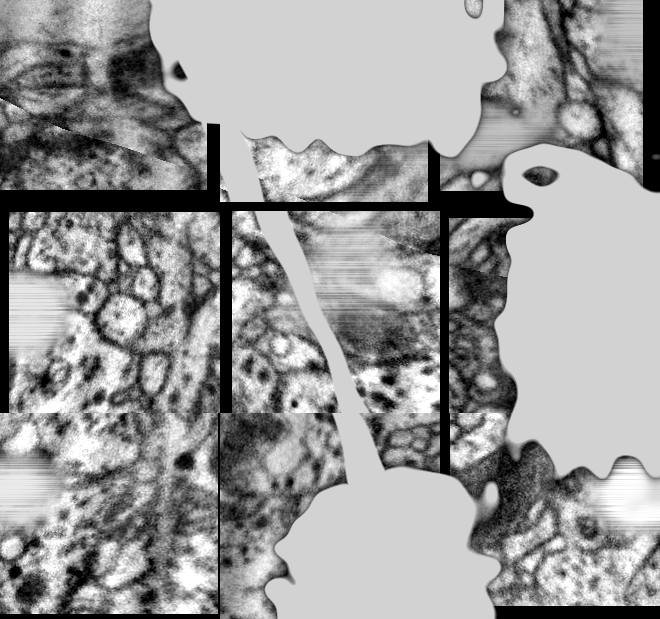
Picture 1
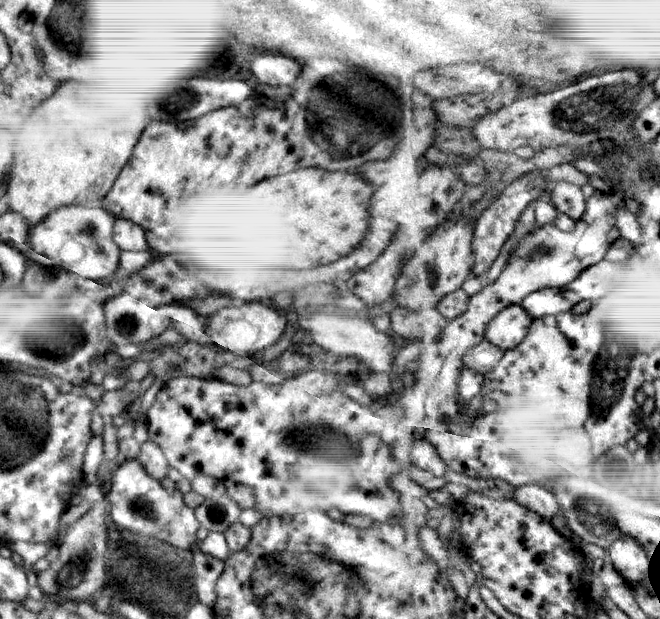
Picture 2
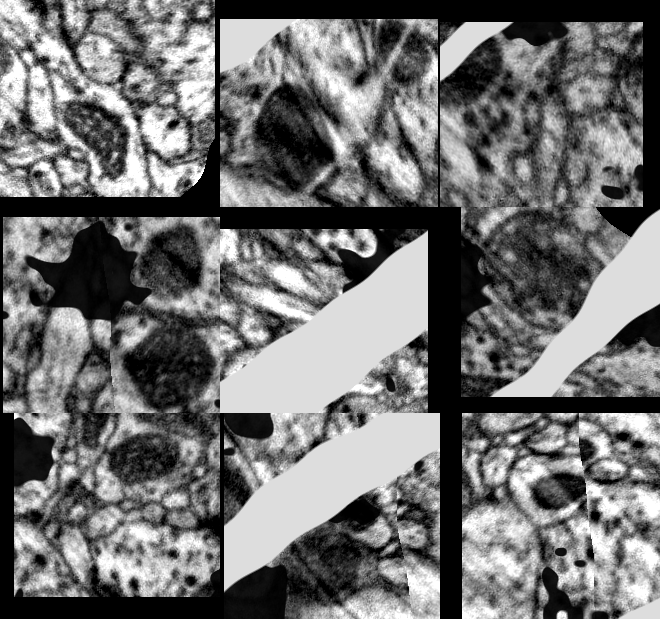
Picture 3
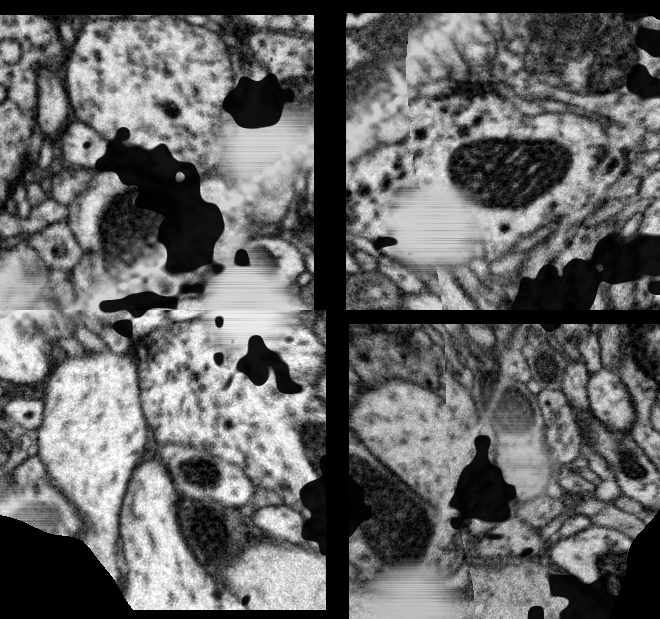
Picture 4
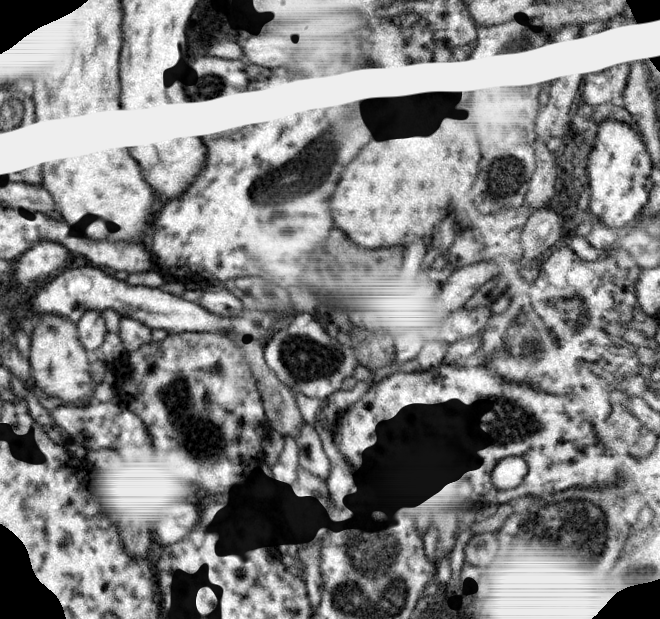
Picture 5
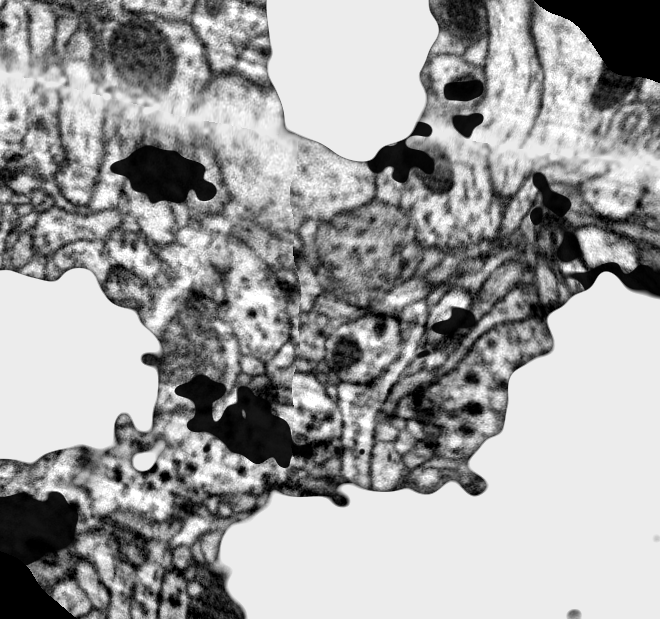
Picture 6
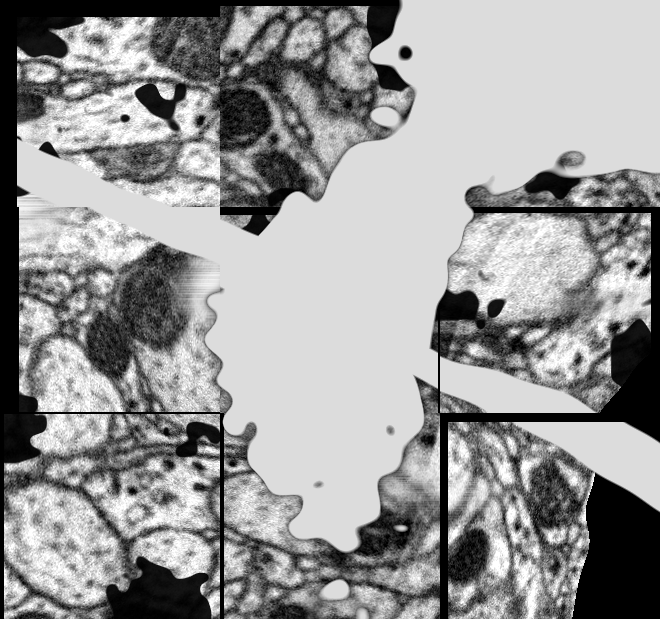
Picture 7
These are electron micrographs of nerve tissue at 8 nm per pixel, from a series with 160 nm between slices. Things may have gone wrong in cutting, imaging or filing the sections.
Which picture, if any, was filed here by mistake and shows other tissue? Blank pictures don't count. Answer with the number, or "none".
7

